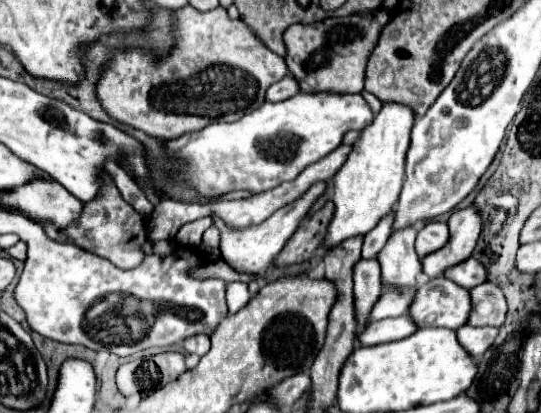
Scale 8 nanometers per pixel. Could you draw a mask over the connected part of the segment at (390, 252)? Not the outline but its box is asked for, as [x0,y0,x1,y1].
[378,227,422,291]

